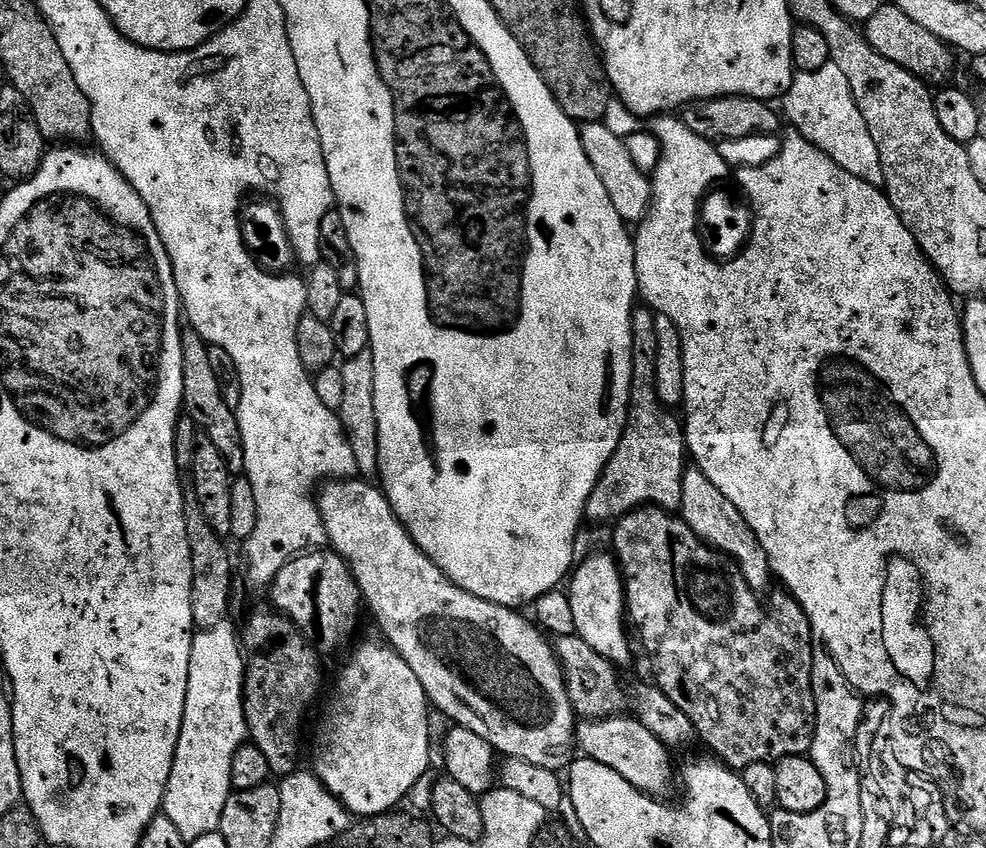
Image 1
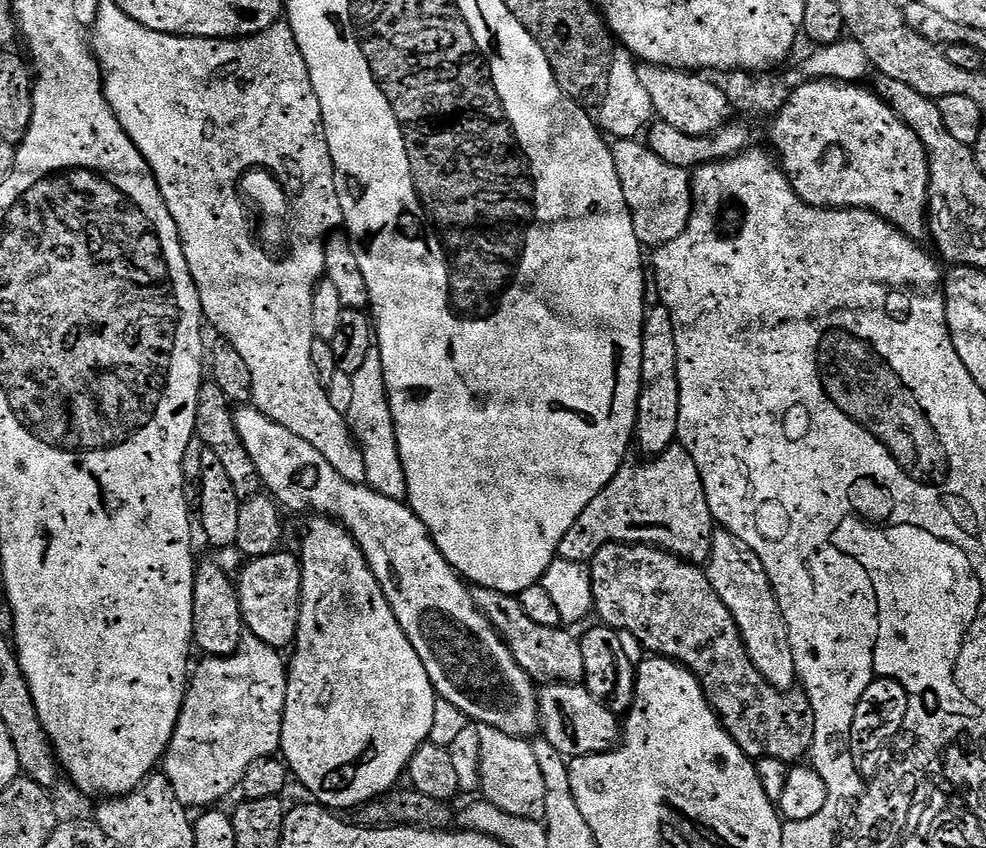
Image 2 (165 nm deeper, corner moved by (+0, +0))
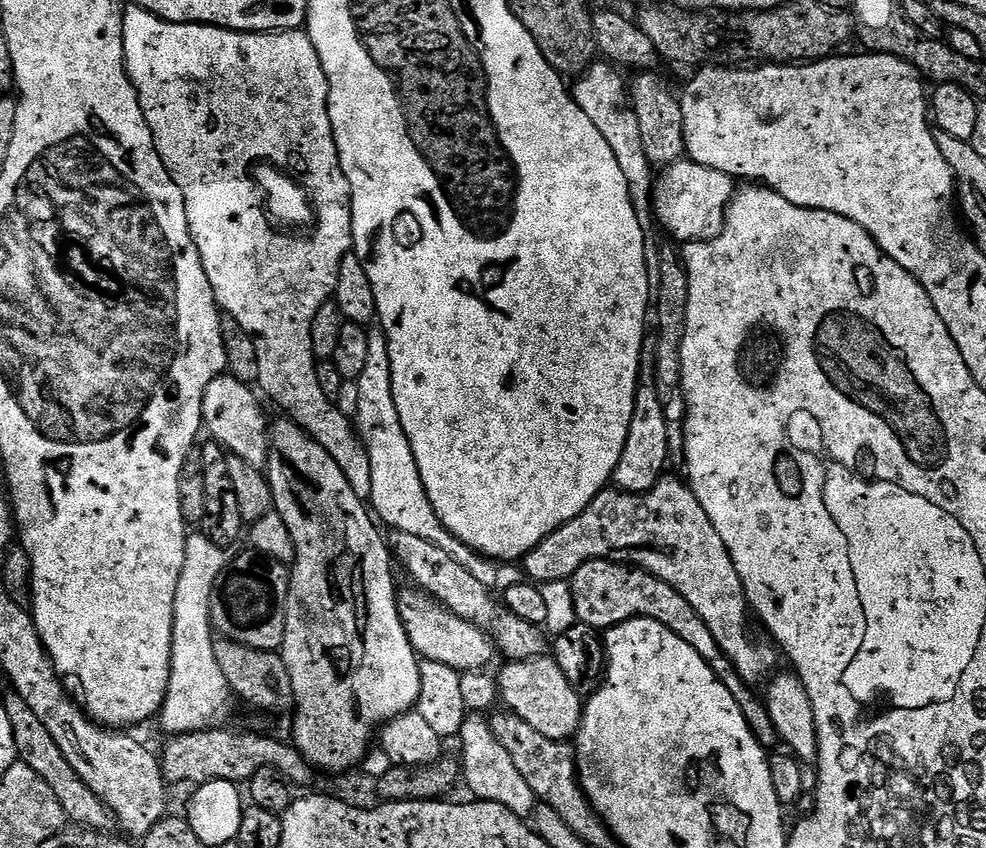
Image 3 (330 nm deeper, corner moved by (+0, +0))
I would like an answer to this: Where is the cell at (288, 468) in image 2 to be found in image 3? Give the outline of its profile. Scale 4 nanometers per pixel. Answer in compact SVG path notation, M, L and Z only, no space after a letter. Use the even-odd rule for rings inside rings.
M230 374L219 376L204 395L203 427L211 439L231 455L242 458L250 466L263 469L268 462L270 451L270 420L264 417L253 389L238 382Z

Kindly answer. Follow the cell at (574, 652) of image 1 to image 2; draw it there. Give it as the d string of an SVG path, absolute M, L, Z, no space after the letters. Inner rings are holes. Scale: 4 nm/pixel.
M473 587L471 593L476 609L493 624L496 632L506 642L510 654L514 654L518 666L522 666L522 670L526 670L532 680L554 684L580 684L583 681L582 646L575 635L572 637L568 633L571 631L567 627L538 626L538 622L526 618L519 599L507 596L505 592Z

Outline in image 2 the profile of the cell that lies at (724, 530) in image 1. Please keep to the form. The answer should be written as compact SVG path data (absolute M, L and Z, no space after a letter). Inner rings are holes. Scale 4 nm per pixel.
M718 528L712 533L711 554L705 565L707 580L715 593L734 615L743 645L764 680L778 689L787 691L798 680L794 666L794 654L790 647L789 631L782 616L778 598L774 595L769 575L758 554L754 554L736 535Z

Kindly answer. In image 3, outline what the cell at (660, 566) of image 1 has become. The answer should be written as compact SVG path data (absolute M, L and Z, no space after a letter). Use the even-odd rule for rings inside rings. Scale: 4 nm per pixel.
M613 560L586 562L572 576L570 585L574 594L579 623L589 630L607 630L627 620L653 620L662 622L662 626L674 630L674 634L678 634L682 642L690 642L690 646L694 646L694 650L698 650L698 654L712 667L714 674L726 686L726 690L734 694L758 742L768 750L772 750L772 747L778 744L774 722L771 721L765 701L761 697L759 700L752 693L755 691L740 676L730 658L725 656L723 650L716 644L716 639L710 632L710 626L702 622L694 606L690 606L690 602L686 602L686 598L682 598L682 594L678 594L674 586L654 578L654 574L644 572L640 568L615 564Z

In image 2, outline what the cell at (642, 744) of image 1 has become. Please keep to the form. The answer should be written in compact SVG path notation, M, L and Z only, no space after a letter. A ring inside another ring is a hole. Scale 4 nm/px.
M548 682L539 689L539 694L542 736L565 758L588 756L591 752L611 752L616 747L622 735L621 721L618 719L617 713L611 712L601 700L591 696L587 688L580 684L554 684Z

